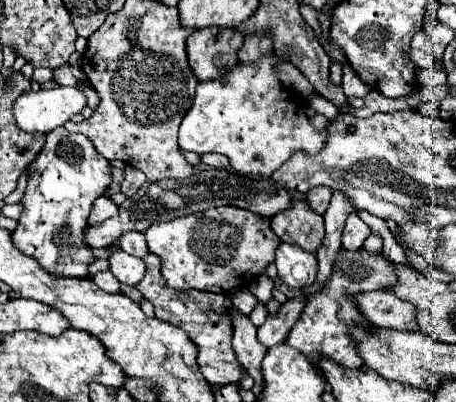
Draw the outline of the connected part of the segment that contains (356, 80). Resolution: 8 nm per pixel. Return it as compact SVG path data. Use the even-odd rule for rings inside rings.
M342 66L343 78L341 87L345 95L354 95L356 97L365 97L370 87L365 84L350 66Z

